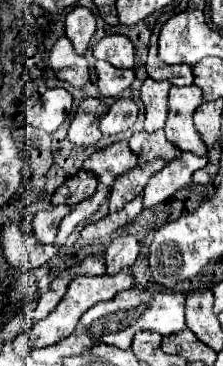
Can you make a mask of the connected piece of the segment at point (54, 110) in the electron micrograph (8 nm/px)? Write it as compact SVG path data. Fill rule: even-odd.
M50 88L26 112L26 122L34 128L52 134L66 120L70 108L72 108L72 96L64 88Z

